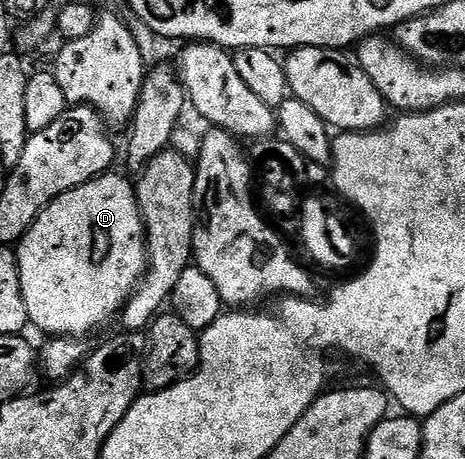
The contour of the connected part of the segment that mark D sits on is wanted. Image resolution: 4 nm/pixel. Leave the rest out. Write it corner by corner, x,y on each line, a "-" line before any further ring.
110,171
101,174
100,177
91,179
71,191
55,198
43,212
35,219
35,223
21,238
16,246
17,262
19,263
19,279
21,280
21,290
23,291
23,303
27,307
29,325
32,328
42,329
53,337
71,337
74,339
84,338
84,333
93,333
100,325
105,325
109,320
116,318
121,310
125,308
125,302
133,294
149,263
149,250
145,244
145,222
141,219
141,212
137,206
137,191
132,180
128,181
125,177
120,177
117,171

